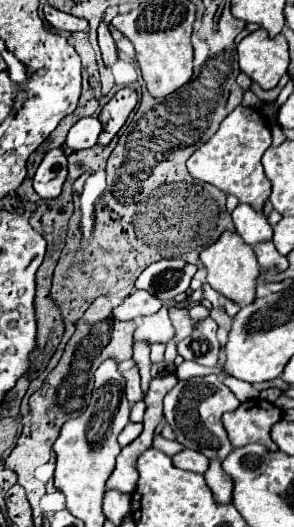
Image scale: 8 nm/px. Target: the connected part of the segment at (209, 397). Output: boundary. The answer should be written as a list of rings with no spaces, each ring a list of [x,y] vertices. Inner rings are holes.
[[[216,374],[194,376],[190,380],[178,382],[164,398],[164,416],[170,428],[174,430],[176,440],[186,448],[198,448],[198,452],[202,452],[210,460],[210,468],[206,470],[204,478],[218,502],[230,502],[230,494],[232,494],[232,480],[222,470],[222,462],[232,452],[234,446],[230,444],[228,434],[222,426],[222,414],[234,412],[238,406],[240,400],[224,386],[222,378]]]

